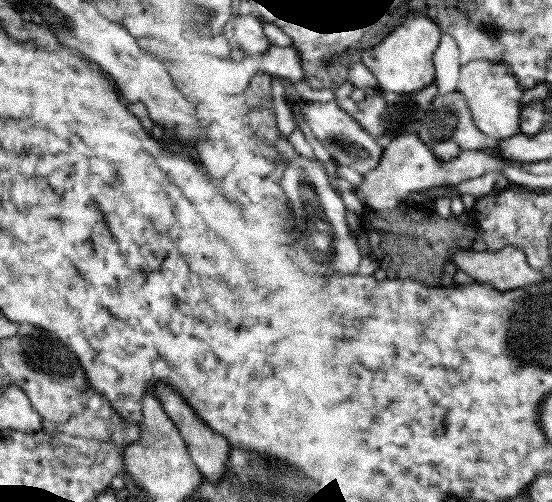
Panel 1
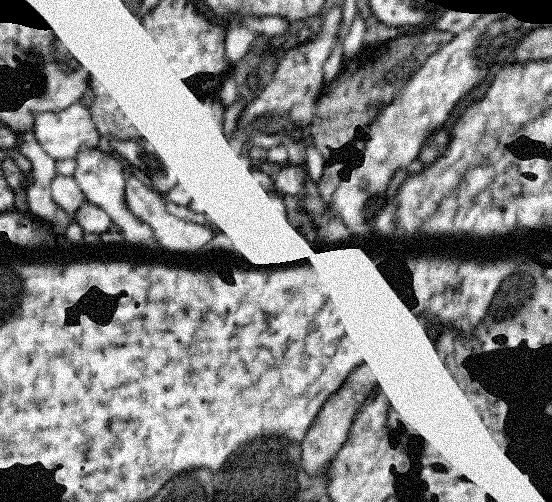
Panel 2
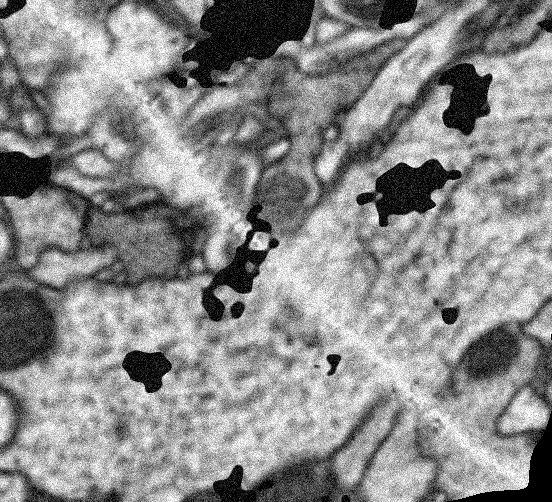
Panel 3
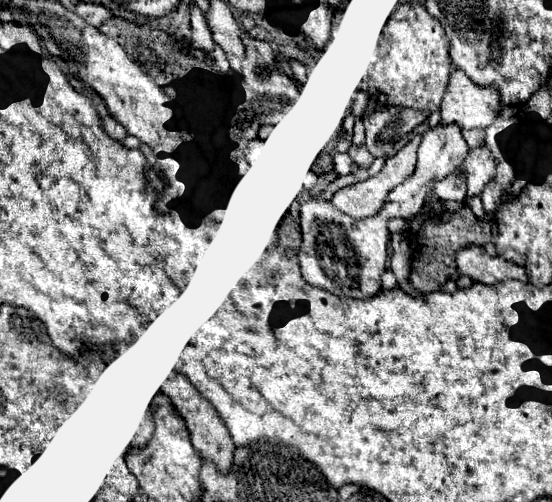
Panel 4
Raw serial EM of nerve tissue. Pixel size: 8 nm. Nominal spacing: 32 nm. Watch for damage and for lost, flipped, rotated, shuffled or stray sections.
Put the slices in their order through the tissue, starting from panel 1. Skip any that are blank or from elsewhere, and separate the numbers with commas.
1, 3, 2, 4

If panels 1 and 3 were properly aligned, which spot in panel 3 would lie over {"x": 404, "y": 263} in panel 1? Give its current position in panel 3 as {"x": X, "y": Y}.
{"x": 158, "y": 261}

